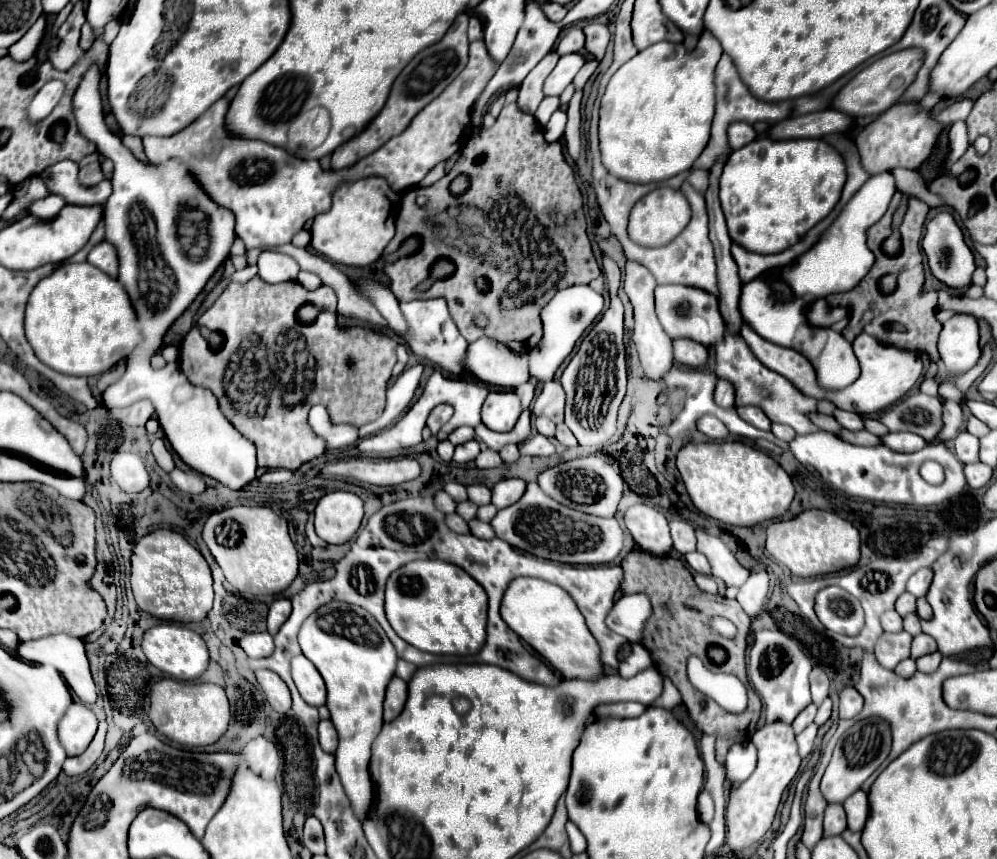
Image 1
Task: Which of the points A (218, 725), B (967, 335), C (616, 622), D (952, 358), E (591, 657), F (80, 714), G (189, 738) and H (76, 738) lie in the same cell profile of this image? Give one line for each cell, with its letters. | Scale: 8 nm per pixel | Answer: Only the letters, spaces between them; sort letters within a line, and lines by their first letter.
A G
B D
C
E
F H

